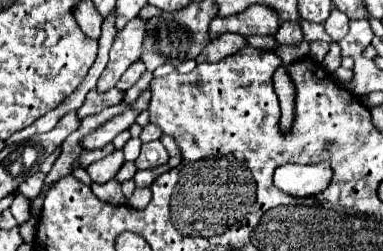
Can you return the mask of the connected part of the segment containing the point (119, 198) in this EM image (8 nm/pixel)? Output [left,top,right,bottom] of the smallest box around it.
[92,179,126,205]

